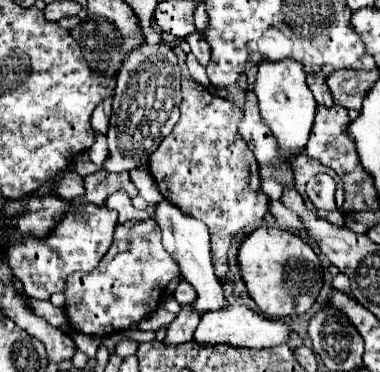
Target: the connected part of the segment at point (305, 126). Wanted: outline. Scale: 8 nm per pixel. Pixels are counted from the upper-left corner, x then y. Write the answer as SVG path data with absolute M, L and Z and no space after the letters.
M285 58L279 62L263 62L259 66L255 94L259 100L261 118L271 128L273 136L277 138L279 154L281 154L281 162L277 162L269 168L261 168L261 178L273 178L279 184L289 184L289 182L293 182L291 158L295 154L299 154L307 144L307 138L309 138L309 132L313 126L313 118L315 118L317 102L313 98L311 90L307 88L305 72L303 72L301 64L291 58Z

